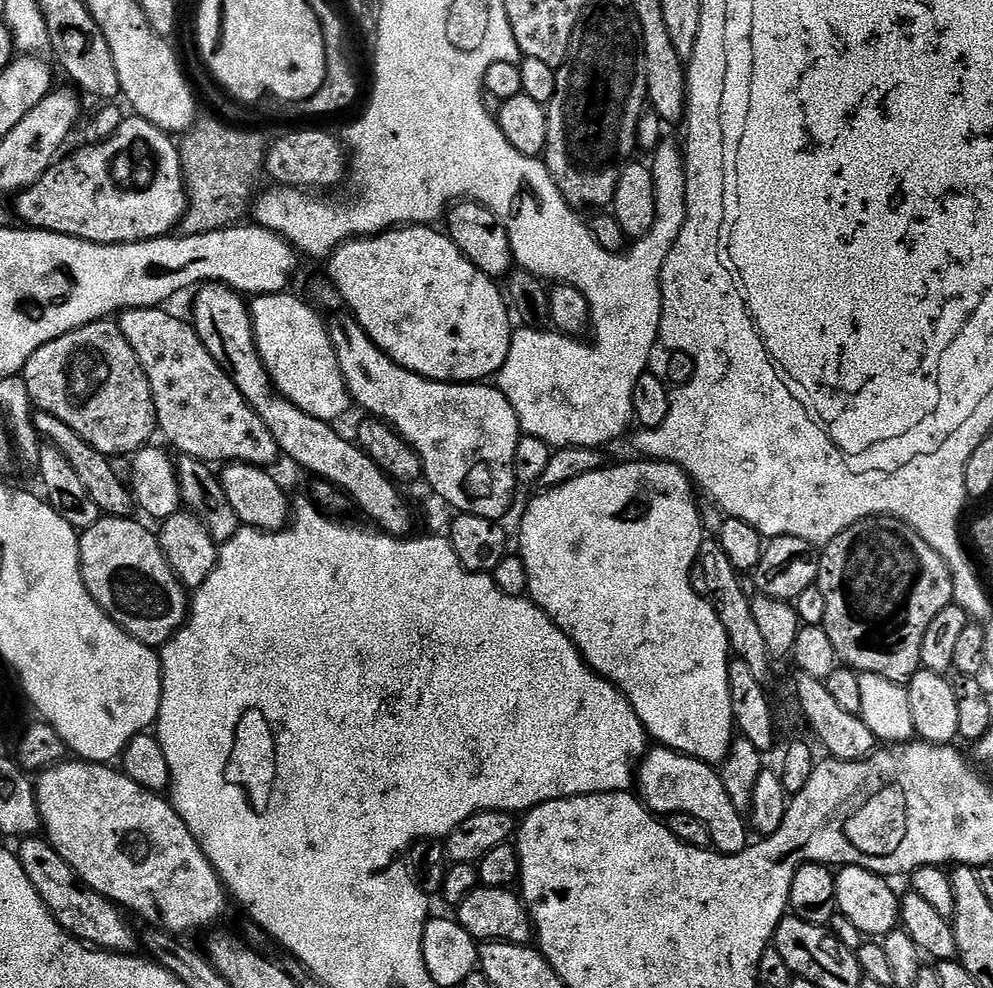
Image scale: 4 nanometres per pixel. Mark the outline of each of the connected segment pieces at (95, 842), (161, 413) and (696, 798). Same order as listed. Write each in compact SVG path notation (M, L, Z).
M72 758L65 763L46 768L39 773L38 778L40 778L40 781L37 779L34 787L43 835L48 843L54 846L54 850L58 850L58 854L62 854L62 858L66 858L66 862L70 862L70 866L80 875L82 882L86 882L86 886L90 886L95 892L102 894L121 909L127 910L129 913L131 913L130 911L137 912L145 920L145 925L173 934L200 932L203 928L208 927L208 929L211 929L213 927L211 924L227 910L228 904L230 905L230 897L224 883L220 881L220 875L214 870L214 866L208 861L203 850L200 849L200 844L194 838L194 834L190 834L190 830L184 825L180 815L174 811L171 803L163 795L138 786L138 782L134 782L123 771L117 770L115 772L112 766L108 764L90 764L87 760L79 758Z
M160 306L130 308L118 316L122 334L130 342L152 387L156 422L162 436L164 432L165 438L169 440L167 443L173 449L181 448L179 451L183 455L193 456L194 459L203 460L212 466L252 464L255 468L271 469L271 464L276 459L281 459L282 453L278 442L274 442L274 434L266 430L266 422L258 418L258 414L248 405L246 398L242 398L238 386L234 386L224 367L214 359L210 350L206 350L195 327L187 319L179 320L164 311L168 310Z
M652 746L640 762L638 788L639 784L639 799L643 800L653 813L694 814L694 818L707 824L715 851L733 856L748 847L749 825L745 817L744 820L740 817L741 809L732 801L730 794L726 794L726 786L722 782L720 772L713 765L696 760L693 756L685 756L683 752L676 752L673 748Z

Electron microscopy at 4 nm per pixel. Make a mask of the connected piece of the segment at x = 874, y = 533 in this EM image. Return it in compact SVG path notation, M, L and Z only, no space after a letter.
M872 516L868 520L859 520L854 526L850 526L842 534L838 534L829 542L823 545L820 552L820 578L818 581L818 593L824 599L824 620L822 626L826 634L830 634L830 642L834 642L834 650L839 654L841 661L847 667L862 673L878 674L895 684L907 685L909 680L914 678L914 674L921 671L922 665L922 638L926 638L926 630L930 622L934 622L934 617L954 600L954 582L952 581L952 571L948 569L948 563L920 537L913 528L904 520L896 520L893 516Z

